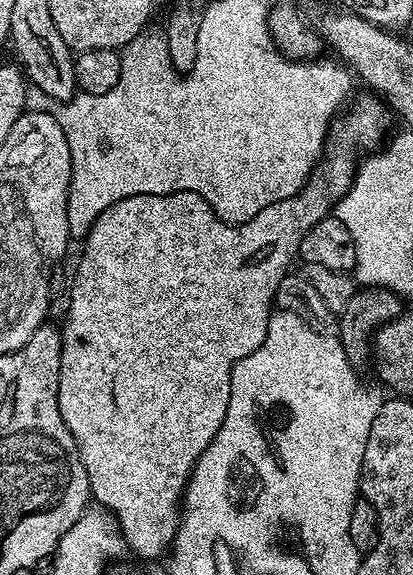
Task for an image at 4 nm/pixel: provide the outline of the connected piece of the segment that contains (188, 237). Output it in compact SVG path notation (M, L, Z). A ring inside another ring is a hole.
M372 93L367 94L362 96L356 104L353 102L347 109L341 110L340 114L333 118L328 129L323 158L313 167L304 188L294 197L286 197L285 200L267 206L245 223L228 223L220 219L215 215L212 206L202 197L198 197L198 193L175 191L169 195L126 197L110 205L110 209L103 211L92 222L91 229L84 236L82 240L84 252L80 255L80 264L76 267L76 275L74 271L74 278L70 283L70 294L66 300L68 320L62 323L60 332L62 353L60 354L58 405L62 413L62 421L66 421L66 429L70 429L74 437L80 460L86 469L91 498L95 502L97 499L100 502L97 504L103 510L111 511L116 516L129 552L133 551L144 559L156 559L159 555L169 554L172 542L176 539L176 528L180 525L182 500L188 479L192 476L194 465L198 457L202 457L206 445L210 445L218 429L222 429L222 421L226 417L226 405L230 405L232 364L254 353L254 349L262 345L274 310L278 281L282 281L282 277L289 274L291 267L288 266L291 265L292 258L295 260L299 256L302 237L310 233L310 229L314 229L318 221L329 218L336 202L351 189L352 182L356 179L358 160L361 158L360 151L375 152L385 142L392 119L394 123L393 112L383 98Z

